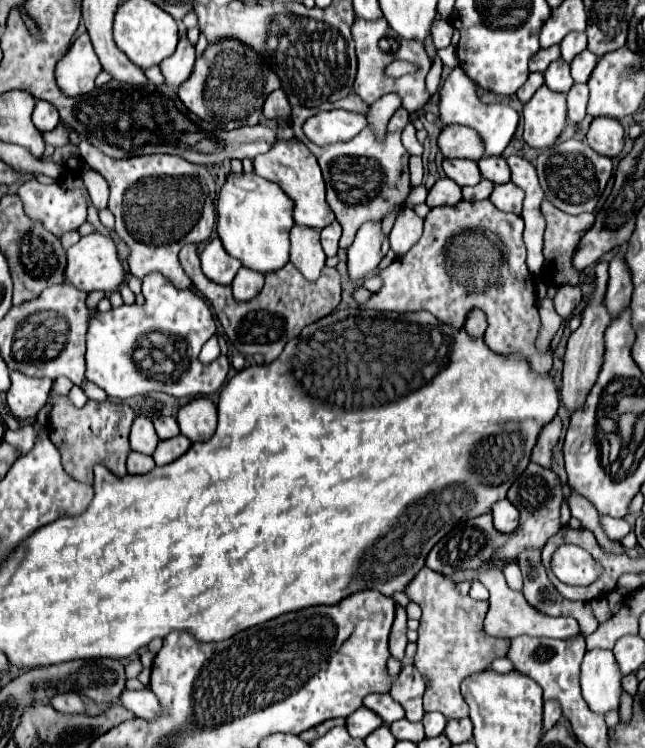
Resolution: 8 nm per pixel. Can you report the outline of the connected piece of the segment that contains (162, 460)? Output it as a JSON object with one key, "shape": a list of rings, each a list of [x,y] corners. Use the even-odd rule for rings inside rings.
{"shape":[[[178,435],[172,439],[160,441],[152,457],[154,457],[156,465],[168,465],[168,463],[176,461],[180,455],[184,455],[188,451],[188,447],[190,447],[190,441],[184,435]]]}

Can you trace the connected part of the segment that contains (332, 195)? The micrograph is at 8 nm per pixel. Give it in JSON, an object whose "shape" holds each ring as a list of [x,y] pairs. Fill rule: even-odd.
{"shape":[[[350,93],[350,97],[344,97],[342,101],[336,101],[336,103],[324,103],[322,107],[314,107],[314,109],[294,107],[292,109],[292,129],[294,129],[294,137],[298,141],[302,141],[320,163],[320,169],[322,169],[322,175],[326,181],[326,201],[328,201],[330,209],[334,211],[336,221],[342,225],[340,247],[348,249],[352,245],[360,225],[364,225],[368,221],[372,221],[372,223],[382,221],[386,215],[394,213],[394,209],[398,205],[404,205],[404,201],[412,189],[410,173],[408,173],[408,157],[410,155],[400,141],[400,133],[402,133],[404,125],[408,123],[408,111],[400,107],[392,115],[384,141],[376,141],[374,133],[366,127],[352,141],[322,145],[322,147],[314,145],[302,133],[302,123],[317,114],[320,109],[334,109],[334,107],[342,107],[342,109],[358,111],[358,113],[368,111],[368,105],[356,93]]]}

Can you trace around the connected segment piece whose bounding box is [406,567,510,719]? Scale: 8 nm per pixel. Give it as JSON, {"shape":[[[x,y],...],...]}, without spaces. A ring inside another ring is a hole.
{"shape":[[[428,567],[416,575],[416,579],[406,587],[406,593],[422,607],[414,667],[426,681],[424,711],[440,711],[446,719],[468,717],[468,705],[460,695],[462,679],[488,669],[496,657],[506,657],[510,639],[498,639],[484,633],[482,623],[488,611],[488,601],[474,601],[468,595],[462,597],[454,589],[454,581]]]}

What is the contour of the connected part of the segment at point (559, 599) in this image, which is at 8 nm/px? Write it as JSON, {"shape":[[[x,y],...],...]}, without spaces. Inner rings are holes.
{"shape":[[[526,549],[522,557],[516,561],[520,565],[522,577],[524,577],[524,597],[526,601],[540,613],[552,615],[552,617],[562,617],[562,615],[572,615],[580,623],[582,635],[594,633],[598,629],[598,621],[594,621],[594,613],[590,603],[582,601],[566,601],[550,583],[546,569],[540,561],[540,549]]]}

